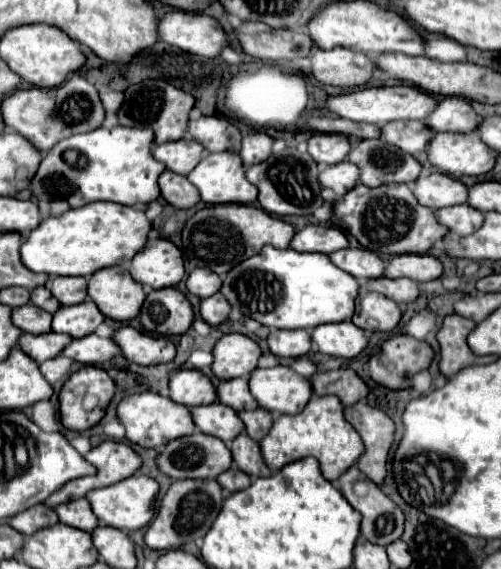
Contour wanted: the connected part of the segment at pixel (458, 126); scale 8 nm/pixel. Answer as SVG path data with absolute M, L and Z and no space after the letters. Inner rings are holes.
M445 97L439 101L433 115L427 119L427 125L433 133L453 131L453 133L471 133L479 127L483 119L473 111L471 103L463 97Z

